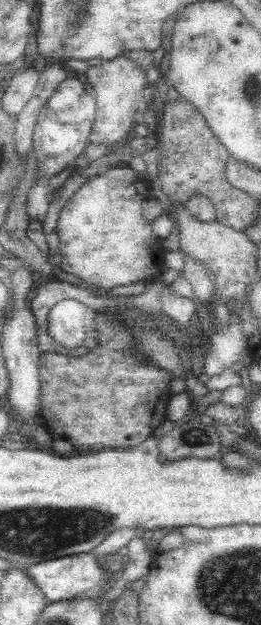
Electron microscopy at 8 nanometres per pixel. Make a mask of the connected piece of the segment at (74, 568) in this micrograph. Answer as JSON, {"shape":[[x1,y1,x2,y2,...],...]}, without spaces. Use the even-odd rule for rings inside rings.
{"shape":[[87,552,62,556,39,562,27,571,39,581,44,596,50,603,69,600,108,579,102,564,93,562]]}

